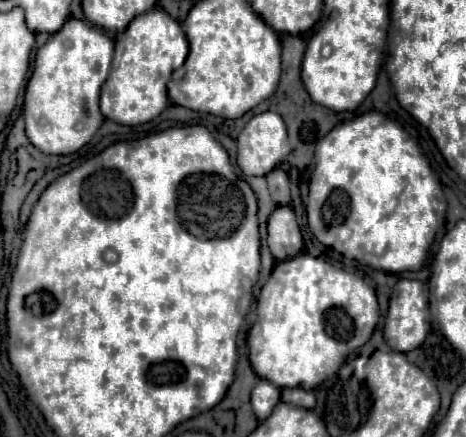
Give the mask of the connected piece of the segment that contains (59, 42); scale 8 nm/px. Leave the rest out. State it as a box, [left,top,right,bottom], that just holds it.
[23,18,113,154]

